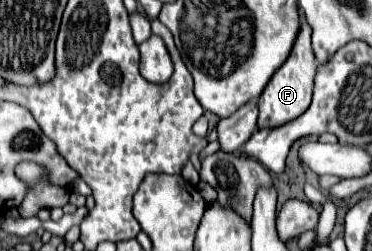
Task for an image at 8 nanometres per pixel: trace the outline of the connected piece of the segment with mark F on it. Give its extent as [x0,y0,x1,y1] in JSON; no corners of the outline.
[257,17,317,127]

